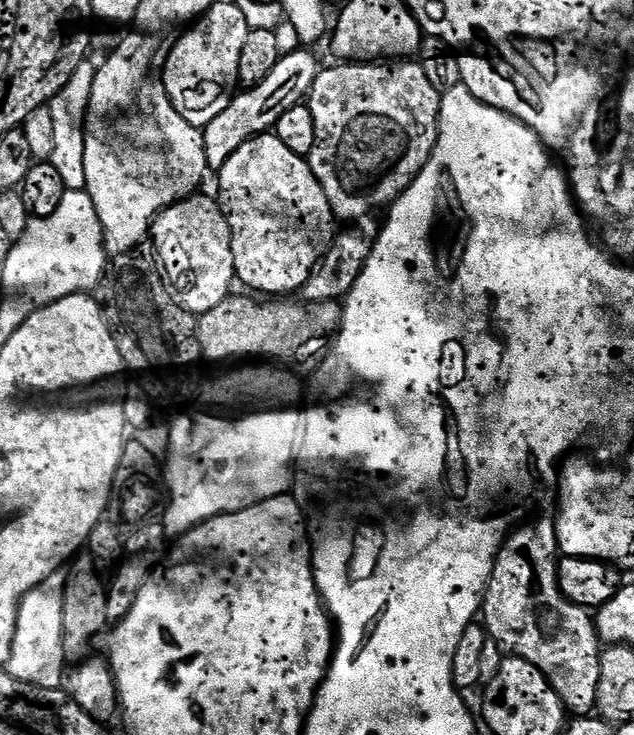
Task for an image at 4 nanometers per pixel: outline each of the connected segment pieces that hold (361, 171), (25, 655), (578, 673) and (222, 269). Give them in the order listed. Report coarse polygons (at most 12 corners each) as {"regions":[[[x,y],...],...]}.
{"regions":[[[342,62],[308,95],[337,221],[403,196],[443,93],[423,63]],[[55,572],[24,595],[10,671],[65,682],[64,588]],[[555,519],[496,556],[482,623],[595,709],[602,641],[560,589]],[[193,194],[152,222],[184,309],[214,310],[237,283],[219,199]]]}

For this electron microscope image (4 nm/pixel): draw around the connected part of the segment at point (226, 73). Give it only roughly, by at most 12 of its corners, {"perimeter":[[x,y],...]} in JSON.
{"perimeter":[[217,2],[177,40],[164,85],[203,129],[238,92],[249,31]]}

